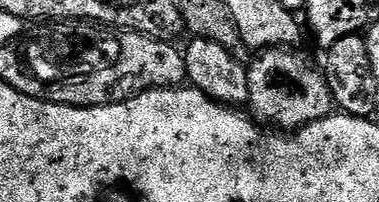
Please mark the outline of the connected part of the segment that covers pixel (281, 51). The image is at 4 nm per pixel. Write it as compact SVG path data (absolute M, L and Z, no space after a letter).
M294 46L268 48L257 53L254 61L249 61L246 73L248 74L248 108L263 125L273 126L278 130L297 130L306 124L316 122L325 116L333 116L336 112L334 95L330 89L331 81L327 73L306 52L297 52Z

